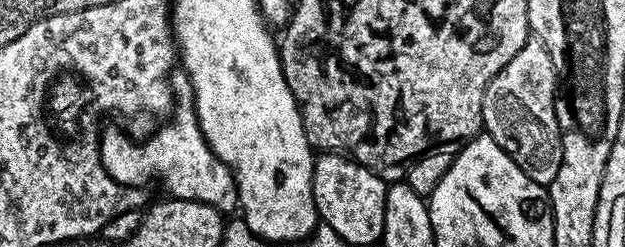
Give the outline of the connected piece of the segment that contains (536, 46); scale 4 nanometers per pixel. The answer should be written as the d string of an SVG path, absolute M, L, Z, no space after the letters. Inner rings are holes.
M536 38L527 40L516 58L512 58L512 62L508 62L508 66L504 66L504 70L500 70L500 74L496 74L496 78L492 78L484 90L482 126L485 135L492 137L506 151L508 158L512 158L512 162L516 162L516 166L520 166L520 170L532 178L532 182L543 186L550 185L552 178L556 178L556 170L560 170L562 161L562 135L554 109L557 94L558 75L552 66L552 58Z

